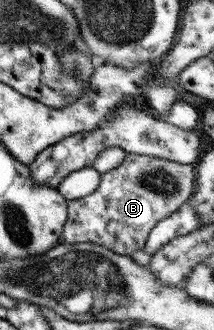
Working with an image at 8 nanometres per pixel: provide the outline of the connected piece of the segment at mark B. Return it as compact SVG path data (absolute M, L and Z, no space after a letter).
M125 154L119 166L100 173L98 187L91 194L67 201L66 221L62 226L60 242L103 245L115 254L128 257L142 250L149 231L192 196L195 190L195 168L195 164Z

